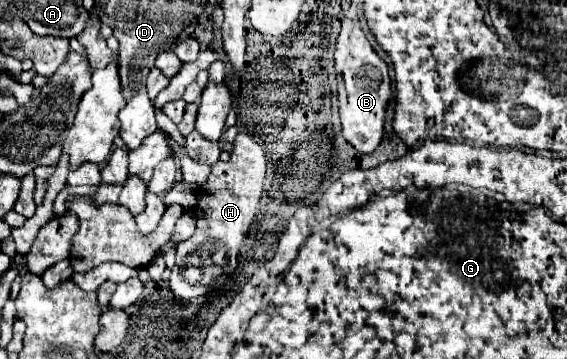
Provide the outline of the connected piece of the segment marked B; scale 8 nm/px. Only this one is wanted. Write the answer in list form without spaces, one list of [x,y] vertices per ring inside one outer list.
[[[343,21],[343,29],[335,49],[335,71],[341,77],[339,85],[339,113],[343,125],[343,137],[361,153],[371,153],[383,139],[385,115],[391,99],[391,79],[385,61],[369,47],[361,25],[349,25]]]

